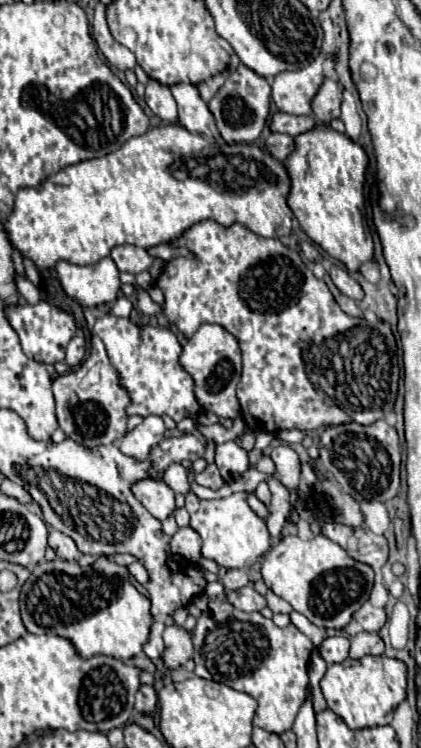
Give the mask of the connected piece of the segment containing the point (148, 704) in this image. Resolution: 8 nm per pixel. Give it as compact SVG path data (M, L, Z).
M141 685L135 693L135 709L157 719L157 693L151 685Z

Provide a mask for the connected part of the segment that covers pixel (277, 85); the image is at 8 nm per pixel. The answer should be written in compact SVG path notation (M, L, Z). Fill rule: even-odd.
M319 55L307 67L297 71L283 71L271 81L271 101L279 111L291 115L311 113L311 99L323 81L323 57Z

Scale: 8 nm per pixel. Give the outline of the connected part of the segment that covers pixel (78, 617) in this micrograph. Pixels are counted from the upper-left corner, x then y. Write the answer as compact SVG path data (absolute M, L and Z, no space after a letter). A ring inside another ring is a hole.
M101 557L91 567L81 567L79 563L69 563L63 559L39 563L31 571L29 579L25 581L25 585L21 589L19 603L21 603L23 625L27 627L29 633L37 633L37 635L51 633L51 635L59 635L59 637L69 639L73 643L75 651L83 659L89 659L95 655L107 655L107 657L127 661L127 659L139 655L143 651L143 643L147 641L149 631L151 631L151 623L153 623L153 617L149 613L151 601L145 593L141 593L135 585L131 585L119 573L129 575L125 567L115 565L107 557Z

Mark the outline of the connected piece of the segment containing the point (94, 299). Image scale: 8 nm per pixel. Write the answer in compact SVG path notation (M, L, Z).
M105 257L99 263L85 267L59 261L55 271L63 291L81 307L97 307L103 303L111 303L119 295L119 269L115 267L111 257Z

